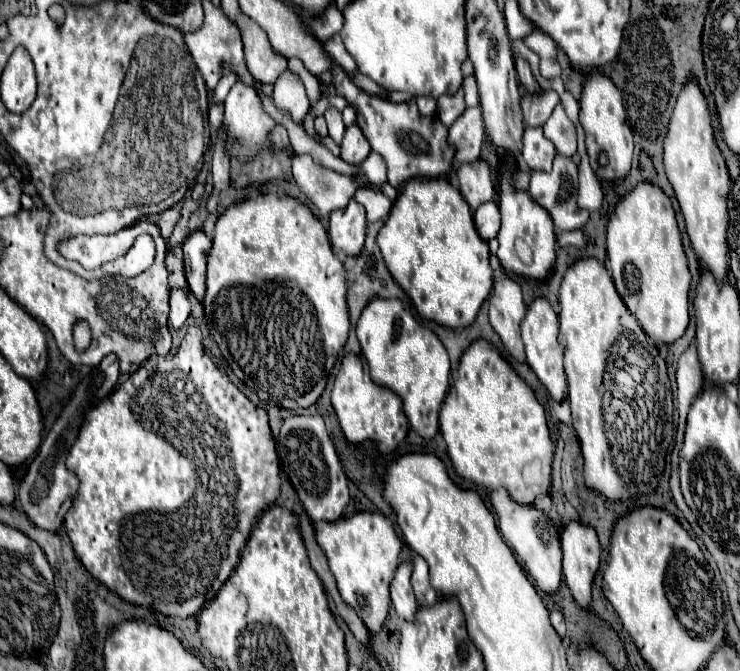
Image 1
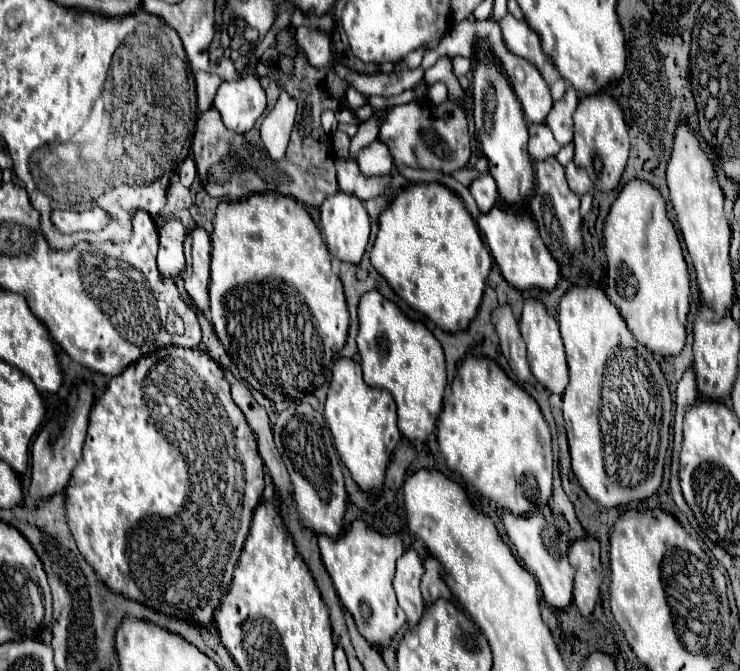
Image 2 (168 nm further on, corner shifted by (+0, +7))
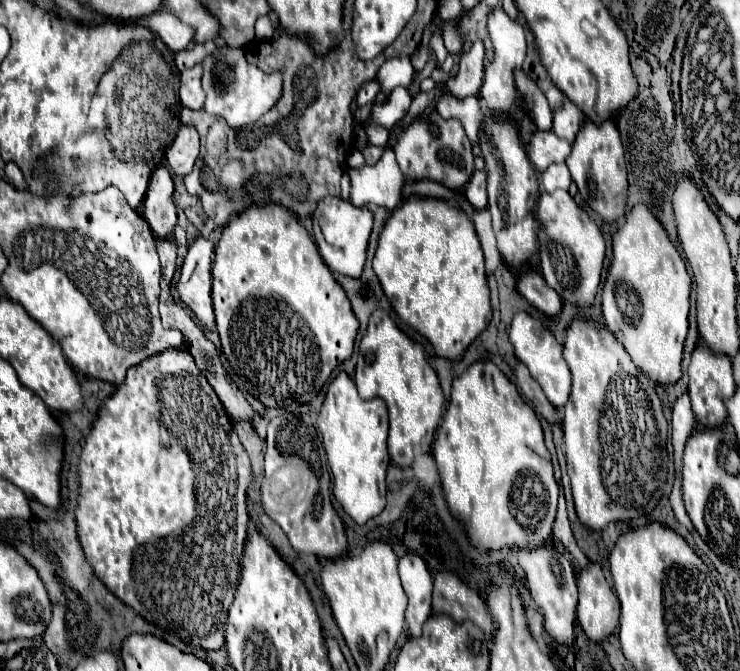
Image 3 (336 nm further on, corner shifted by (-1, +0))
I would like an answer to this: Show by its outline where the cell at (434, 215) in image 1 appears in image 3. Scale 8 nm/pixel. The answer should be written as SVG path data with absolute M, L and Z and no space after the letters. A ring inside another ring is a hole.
M412 196L404 200L390 214L380 232L372 266L396 314L402 318L402 322L416 328L432 342L436 356L444 356L448 360L462 358L464 350L486 330L492 318L484 254L474 224L458 206L448 204L446 200L424 196Z

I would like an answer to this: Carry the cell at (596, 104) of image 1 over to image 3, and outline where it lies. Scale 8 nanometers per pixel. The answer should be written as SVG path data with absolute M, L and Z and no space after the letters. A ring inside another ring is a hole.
M584 122L576 140L572 144L572 154L566 158L566 166L570 168L572 180L578 184L578 190L584 202L604 220L614 220L624 214L626 208L626 164L624 164L624 146L620 140L620 132L614 124L592 124Z

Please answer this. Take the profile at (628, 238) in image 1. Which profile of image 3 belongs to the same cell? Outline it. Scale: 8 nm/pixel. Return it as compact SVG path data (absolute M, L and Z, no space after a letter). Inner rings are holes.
M636 204L628 212L624 226L614 234L612 246L614 246L614 258L602 288L602 314L604 314L606 326L624 344L626 352L632 356L634 362L638 362L638 366L644 370L648 378L660 384L676 382L682 376L680 362L682 362L682 350L684 350L684 340L688 332L690 276L686 272L686 264L676 252L674 244L670 242L658 218L644 204Z

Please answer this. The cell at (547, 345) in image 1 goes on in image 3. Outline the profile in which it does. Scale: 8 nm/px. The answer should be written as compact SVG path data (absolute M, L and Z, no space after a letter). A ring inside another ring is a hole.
M518 312L514 316L514 320L512 320L510 342L514 346L516 358L528 366L532 378L540 384L540 388L544 390L544 394L548 396L548 400L556 408L562 408L568 402L572 374L570 374L570 368L568 368L568 362L562 356L562 344L556 340L556 336L540 320L532 318L526 312Z

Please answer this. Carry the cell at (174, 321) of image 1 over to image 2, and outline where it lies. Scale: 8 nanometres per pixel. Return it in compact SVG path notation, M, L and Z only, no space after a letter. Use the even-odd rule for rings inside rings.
M167 217L163 219L163 225L159 227L157 233L159 233L159 251L157 251L159 271L177 279L185 265L183 239L187 235L187 229L179 219Z

